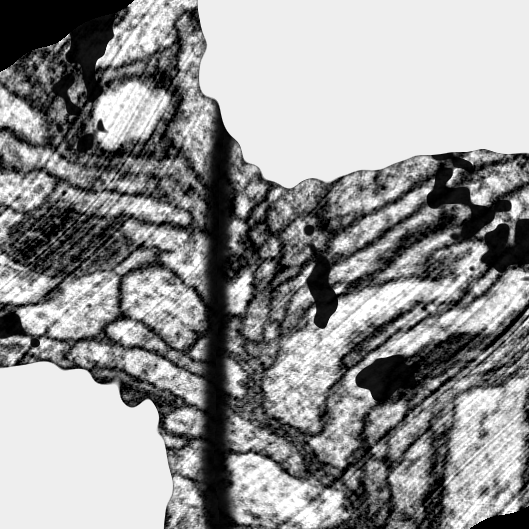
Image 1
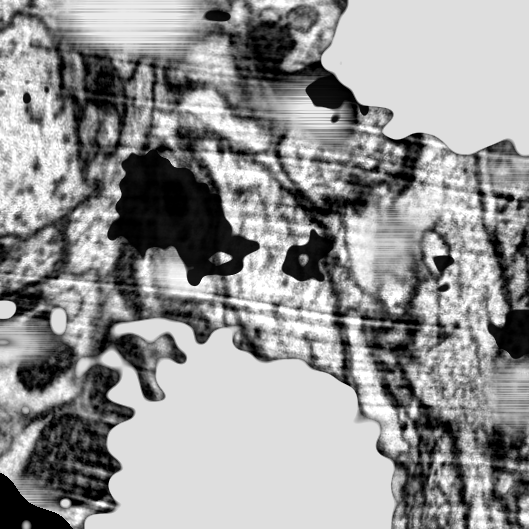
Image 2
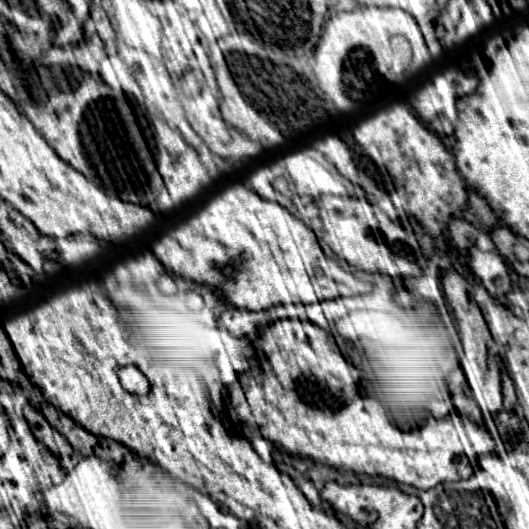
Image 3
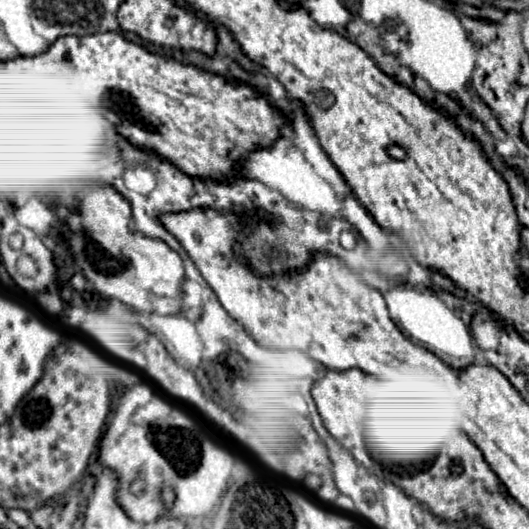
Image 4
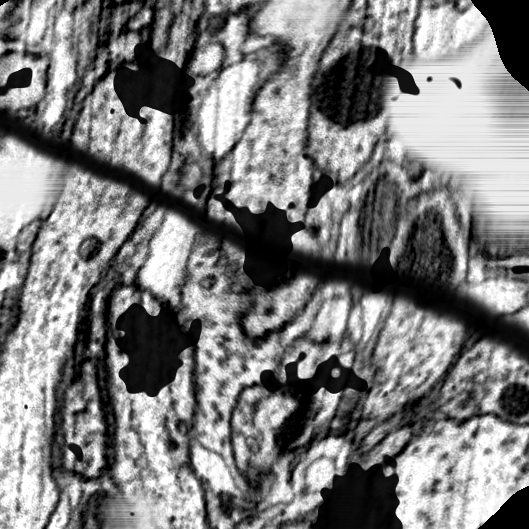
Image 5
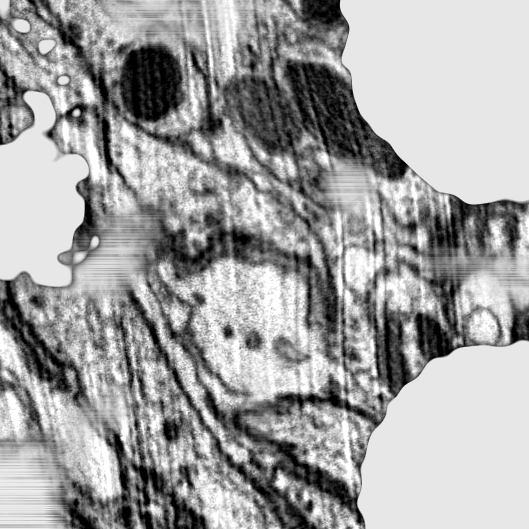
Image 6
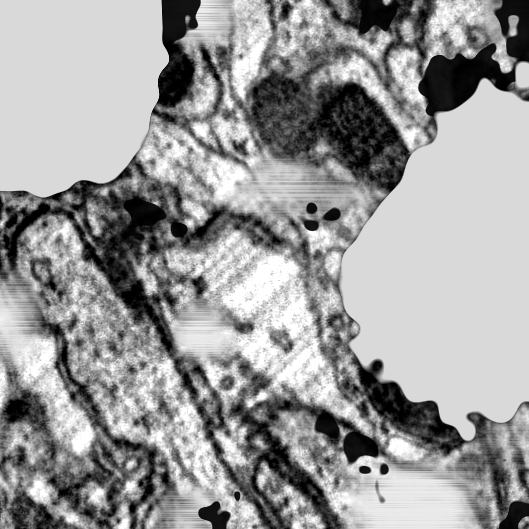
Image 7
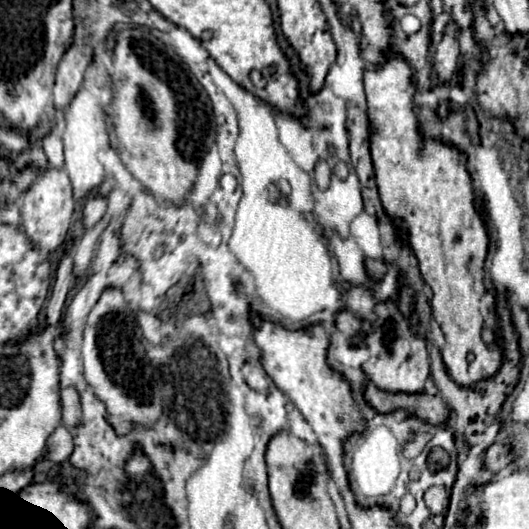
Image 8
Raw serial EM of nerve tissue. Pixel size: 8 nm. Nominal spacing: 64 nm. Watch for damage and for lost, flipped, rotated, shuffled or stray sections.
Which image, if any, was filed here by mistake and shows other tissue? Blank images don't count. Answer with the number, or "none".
1

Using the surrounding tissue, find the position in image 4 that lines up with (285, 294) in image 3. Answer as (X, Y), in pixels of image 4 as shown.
(229, 215)

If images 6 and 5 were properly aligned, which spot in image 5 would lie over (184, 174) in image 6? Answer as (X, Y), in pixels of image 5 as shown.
(291, 164)

